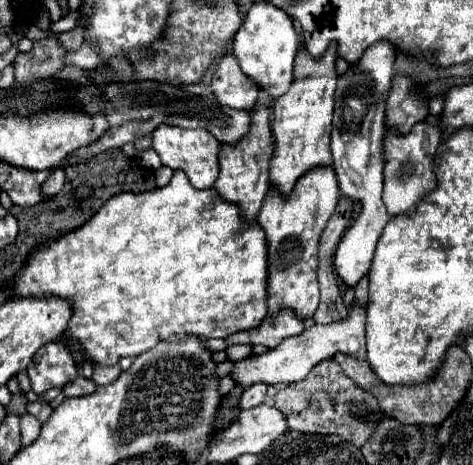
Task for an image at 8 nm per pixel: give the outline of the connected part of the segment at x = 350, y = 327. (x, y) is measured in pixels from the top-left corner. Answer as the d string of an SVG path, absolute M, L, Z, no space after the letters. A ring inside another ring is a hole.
M353 303L345 319L333 321L333 325L313 325L311 329L305 329L301 335L285 339L281 345L277 345L275 349L271 349L269 353L265 353L261 357L239 361L235 365L235 369L231 371L231 375L243 387L249 387L253 383L267 383L267 385L295 383L295 381L301 381L317 363L321 363L323 359L329 359L335 353L345 353L345 355L351 355L355 359L365 359L367 357L367 351L365 351L365 317L367 317L365 307ZM351 339L359 341L359 349L351 349L351 345L349 345Z

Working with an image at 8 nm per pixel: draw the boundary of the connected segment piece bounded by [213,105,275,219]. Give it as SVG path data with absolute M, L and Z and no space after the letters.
M255 105L249 111L249 115L251 115L249 133L243 139L239 139L235 145L221 143L219 177L213 187L225 201L239 203L243 209L243 215L247 219L255 219L261 209L261 201L263 201L265 193L269 191L269 167L271 167L273 149L275 149L275 137L271 133L271 125L269 125L269 115L271 115L269 107Z

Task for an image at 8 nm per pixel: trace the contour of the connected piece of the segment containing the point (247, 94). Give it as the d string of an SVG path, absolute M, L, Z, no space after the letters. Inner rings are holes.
M233 53L221 57L211 79L211 89L221 105L233 109L251 109L259 93L259 87L245 73L241 73L239 61Z

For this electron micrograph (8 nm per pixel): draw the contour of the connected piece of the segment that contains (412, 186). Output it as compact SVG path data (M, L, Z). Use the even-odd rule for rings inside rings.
M415 125L409 133L401 135L391 129L385 135L385 169L383 169L383 203L389 215L409 213L415 205L437 185L437 175L433 167L435 151L441 143L441 131L435 125Z

